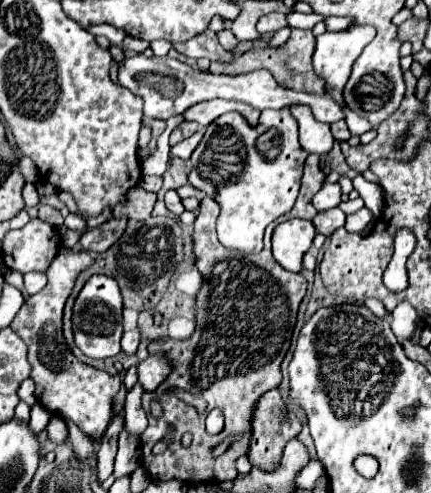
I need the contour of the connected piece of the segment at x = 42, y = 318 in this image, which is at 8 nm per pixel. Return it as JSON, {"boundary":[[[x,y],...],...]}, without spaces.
{"boundary":[[[69,249],[65,253],[59,253],[49,267],[47,273],[47,285],[37,295],[31,295],[21,311],[15,315],[11,327],[13,331],[27,343],[29,347],[29,363],[31,363],[31,379],[35,381],[35,397],[41,405],[45,405],[53,415],[63,415],[71,419],[85,435],[89,437],[101,437],[103,431],[109,425],[111,417],[111,403],[121,387],[121,379],[107,375],[103,371],[93,369],[91,365],[81,363],[67,343],[63,341],[61,333],[61,319],[63,319],[63,307],[67,297],[73,291],[73,285],[81,271],[93,265],[91,253],[83,249]]]}

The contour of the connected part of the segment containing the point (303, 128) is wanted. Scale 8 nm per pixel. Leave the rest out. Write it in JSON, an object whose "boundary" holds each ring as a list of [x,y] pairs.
{"boundary":[[[293,107],[291,115],[299,123],[301,147],[307,153],[317,153],[317,155],[325,157],[333,147],[333,135],[331,135],[329,125],[317,123],[313,113],[309,113],[309,109],[305,109],[305,107]]]}

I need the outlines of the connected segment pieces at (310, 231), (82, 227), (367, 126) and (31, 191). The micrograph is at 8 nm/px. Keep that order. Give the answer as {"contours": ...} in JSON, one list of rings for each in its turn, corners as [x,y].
{"contours":[[[[289,219],[275,227],[273,231],[273,257],[287,271],[299,273],[303,269],[303,255],[311,247],[315,229],[311,221]]],[[[67,215],[65,217],[65,223],[63,223],[67,229],[75,229],[75,231],[81,231],[81,233],[85,233],[87,231],[87,223],[79,217],[79,215]]],[[[345,109],[345,121],[347,121],[347,127],[349,127],[349,131],[351,131],[351,135],[363,135],[365,131],[371,131],[371,129],[375,129],[365,117],[359,117],[359,115],[355,115],[351,109]]],[[[27,183],[27,185],[23,187],[23,199],[25,199],[25,207],[35,207],[35,205],[39,205],[39,193],[37,193],[37,189],[35,189],[33,183]]]]}

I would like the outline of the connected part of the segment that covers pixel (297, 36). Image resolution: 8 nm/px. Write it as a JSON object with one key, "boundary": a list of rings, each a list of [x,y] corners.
{"boundary":[[[293,29],[289,41],[281,49],[273,49],[273,47],[269,47],[269,49],[251,49],[245,55],[241,55],[235,63],[217,63],[217,61],[211,63],[209,71],[211,73],[229,73],[229,75],[235,75],[235,73],[247,73],[247,71],[265,67],[285,87],[291,87],[291,89],[297,89],[297,91],[305,91],[305,93],[321,93],[325,81],[323,81],[323,77],[319,77],[313,71],[313,65],[311,65],[313,51],[315,51],[315,35],[311,31]]]}

